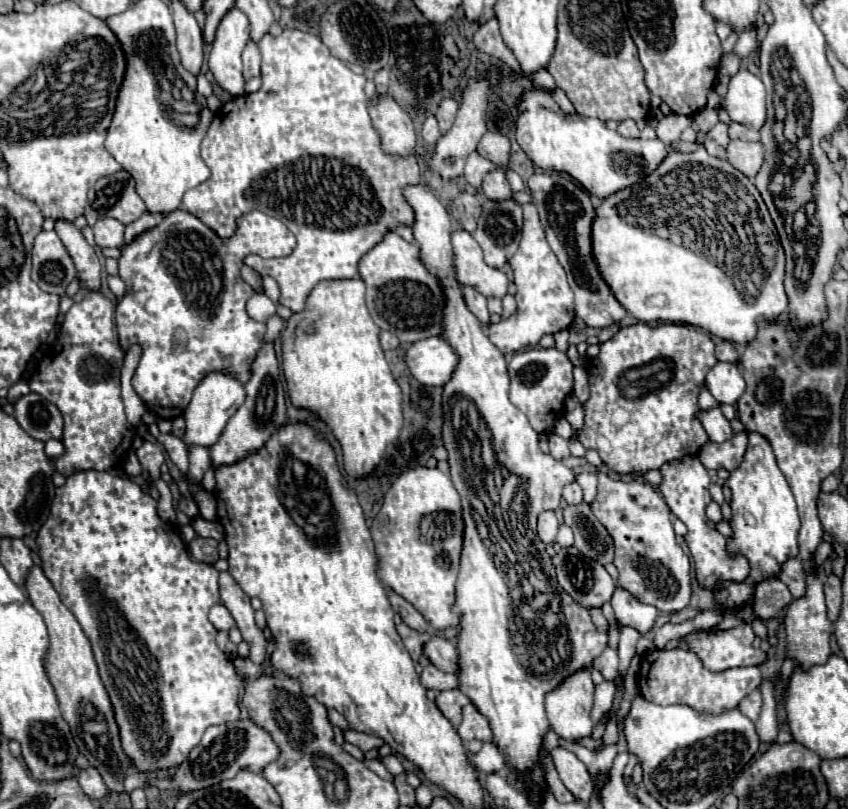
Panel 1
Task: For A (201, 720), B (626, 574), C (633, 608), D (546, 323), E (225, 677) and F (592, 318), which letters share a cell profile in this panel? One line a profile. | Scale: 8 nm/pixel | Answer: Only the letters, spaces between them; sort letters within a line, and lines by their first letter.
A E
B
C
D
F

